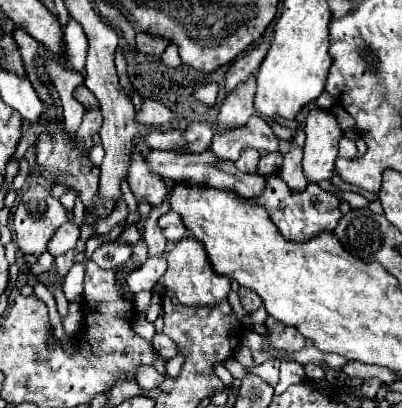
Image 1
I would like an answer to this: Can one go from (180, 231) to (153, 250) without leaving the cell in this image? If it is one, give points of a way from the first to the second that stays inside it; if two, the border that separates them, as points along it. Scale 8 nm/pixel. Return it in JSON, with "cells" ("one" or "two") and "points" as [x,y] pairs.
{"cells":"two","points":[[170,244],[167,241],[167,237],[163,235],[162,229],[158,226],[157,221],[158,218],[162,216],[162,214],[169,212],[171,209]]}

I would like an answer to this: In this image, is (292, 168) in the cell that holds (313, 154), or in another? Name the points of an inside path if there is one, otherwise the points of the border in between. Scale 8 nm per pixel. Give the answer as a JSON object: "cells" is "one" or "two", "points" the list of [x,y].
{"cells":"two","points":[[303,148],[303,173],[306,177],[306,180],[309,183]]}

